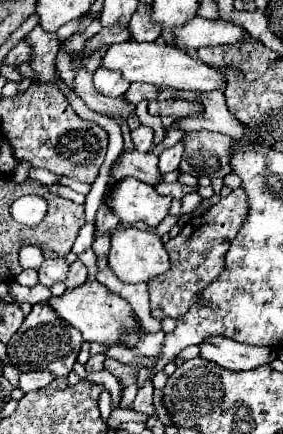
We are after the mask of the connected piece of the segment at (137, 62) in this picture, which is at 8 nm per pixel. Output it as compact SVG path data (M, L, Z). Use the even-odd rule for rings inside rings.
M133 42L113 44L105 50L101 58L101 68L119 72L127 82L145 82L159 88L177 88L177 90L217 90L225 82L223 72L207 66L199 58L191 58L179 48L165 48L161 42Z

